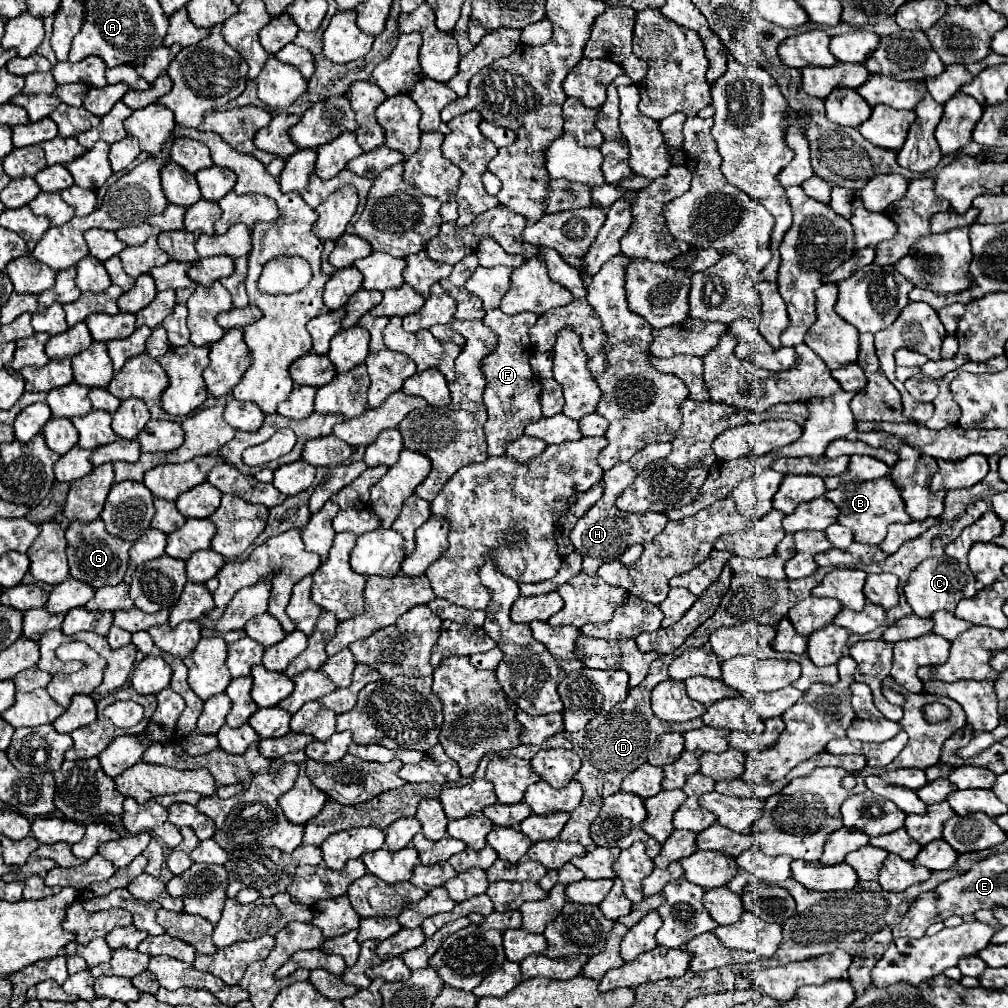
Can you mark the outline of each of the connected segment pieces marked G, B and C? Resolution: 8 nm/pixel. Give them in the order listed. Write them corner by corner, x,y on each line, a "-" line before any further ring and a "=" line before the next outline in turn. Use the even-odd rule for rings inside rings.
100,517
92,523
76,523
76,521
70,523
66,527
66,541
68,541
66,551
70,551
68,567
74,579
84,581
94,589
104,585
118,585
124,579
124,573
128,567
128,549
132,543
120,537
112,537
104,529
104,521
=
890,475
882,479
872,479
864,483
848,481
840,483
836,489
826,491
826,497
840,509
838,523
844,527
850,527
854,531
854,541
868,543
868,545
880,545
886,537
886,529
890,523
908,523
912,521
904,509
904,501
900,497
900,489
896,489
=
948,555
930,557
930,559
922,561
910,573
910,579
904,587
908,605
912,607
912,611
918,617
930,617
934,611
940,611
940,609
954,611
962,597
974,597
976,591
978,591
976,589
976,577
972,577
972,571
968,569
968,563
966,561
956,561

